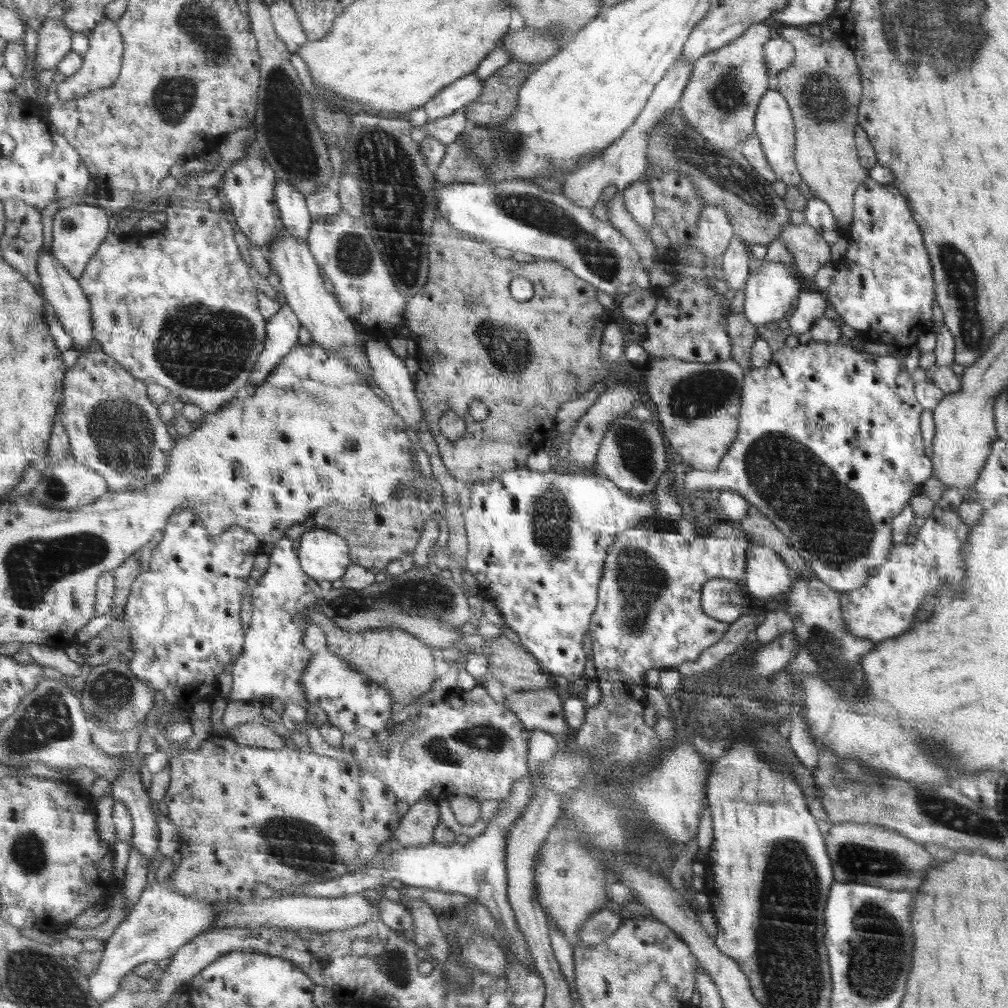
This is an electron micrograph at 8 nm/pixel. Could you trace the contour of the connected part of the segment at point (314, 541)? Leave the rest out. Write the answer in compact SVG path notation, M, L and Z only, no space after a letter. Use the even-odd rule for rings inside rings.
M313 530L301 536L299 560L303 572L315 582L343 580L355 564L347 538L331 530Z

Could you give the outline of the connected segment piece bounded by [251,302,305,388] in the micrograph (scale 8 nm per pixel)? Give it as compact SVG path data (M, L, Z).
M285 302L283 308L267 324L267 346L255 366L255 374L251 374L251 384L255 388L263 386L263 382L273 374L273 370L277 370L283 358L287 358L299 346L301 328L305 328L303 322Z

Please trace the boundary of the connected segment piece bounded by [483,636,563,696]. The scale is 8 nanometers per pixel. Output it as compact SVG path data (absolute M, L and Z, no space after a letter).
M505 636L491 644L487 642L483 650L489 652L489 672L501 684L505 696L521 690L545 690L555 686L563 688L561 680L551 676L535 654Z

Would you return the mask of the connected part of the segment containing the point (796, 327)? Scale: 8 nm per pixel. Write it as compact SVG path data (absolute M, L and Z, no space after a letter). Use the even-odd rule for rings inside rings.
M807 290L801 294L799 302L795 304L795 314L791 314L787 318L789 322L789 330L791 330L791 336L799 336L799 334L805 334L813 328L813 324L823 318L823 308L827 306L827 302L821 298L821 292L819 290Z

